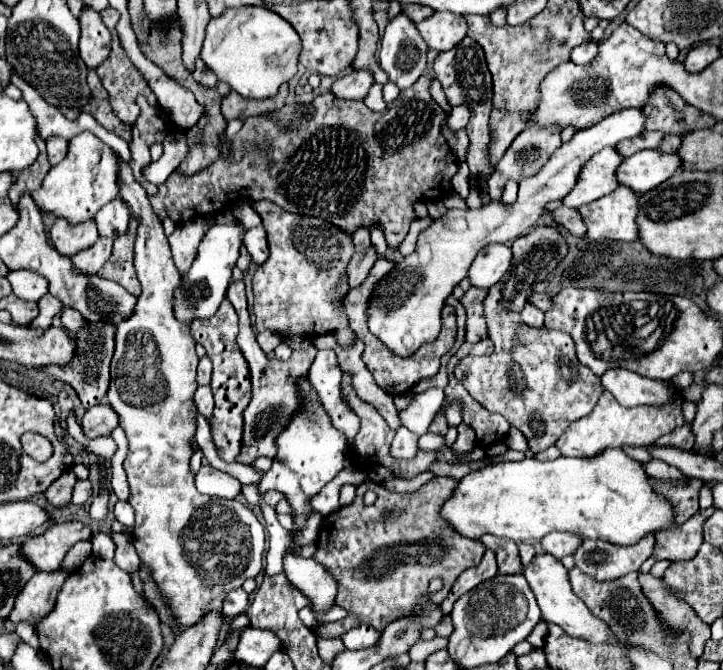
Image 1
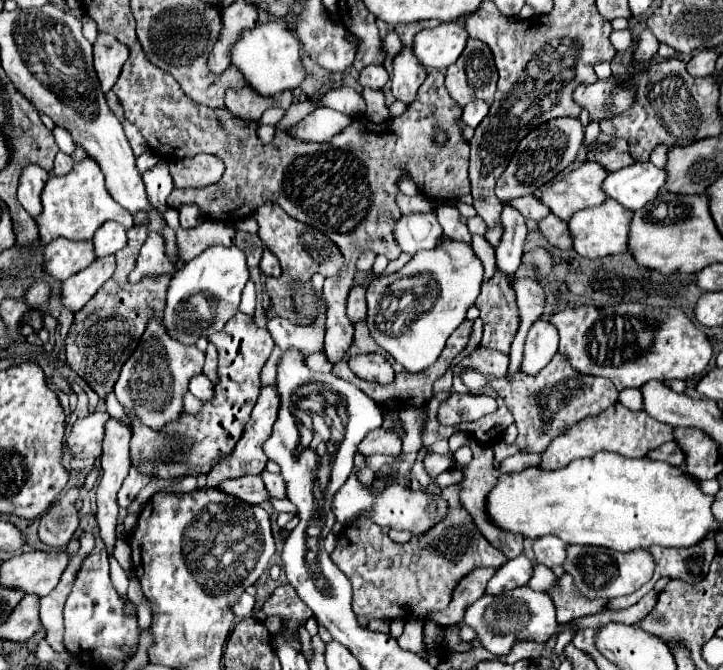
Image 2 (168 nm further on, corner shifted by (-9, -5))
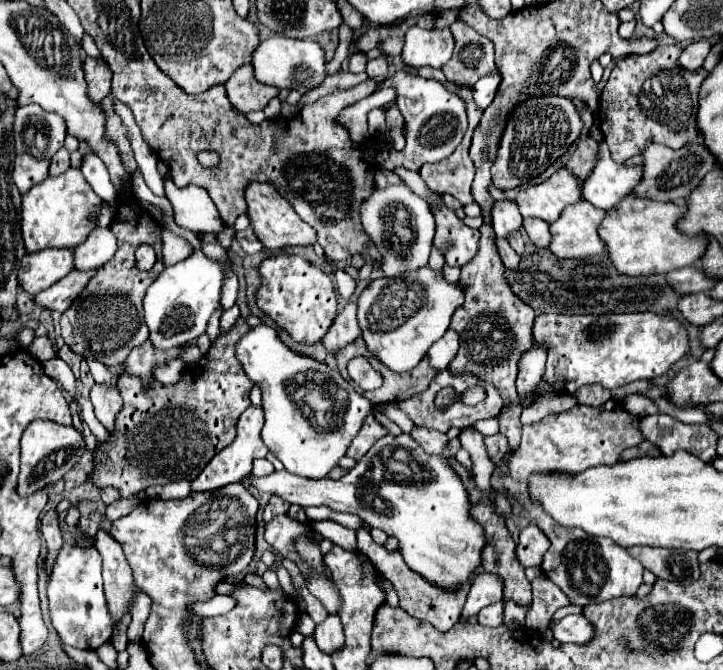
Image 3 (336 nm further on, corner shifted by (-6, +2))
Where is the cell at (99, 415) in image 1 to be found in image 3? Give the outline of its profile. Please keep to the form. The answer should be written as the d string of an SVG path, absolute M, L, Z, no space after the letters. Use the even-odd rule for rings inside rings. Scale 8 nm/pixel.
M34 420L22 434L20 446L20 474L18 474L18 494L30 496L60 478L80 460L84 452L84 438L74 426L62 426L48 420Z

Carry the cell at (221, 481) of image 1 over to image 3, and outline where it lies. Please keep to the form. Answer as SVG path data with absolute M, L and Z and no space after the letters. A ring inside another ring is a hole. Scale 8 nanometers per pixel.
M388 434L380 438L368 450L368 454L340 480L330 480L330 478L310 480L310 478L290 474L286 470L272 472L270 476L264 478L250 476L250 480L258 490L276 494L288 500L290 504L300 504L300 506L326 504L336 512L350 512L360 516L368 526L376 526L384 530L388 536L396 536L398 552L402 554L406 566L410 566L410 570L414 570L416 574L422 574L426 582L438 586L440 590L450 590L450 588L460 590L472 578L474 572L484 572L482 550L486 546L484 528L474 518L452 518L450 514L450 512L470 512L472 508L466 486L462 484L456 470L450 466L450 460L456 456L460 448L459 437L456 437L449 441L442 454L430 456L418 446L418 442L410 438L410 434L402 434L402 436ZM386 446L398 446L398 448L406 446L402 450L406 460L404 462L394 460L392 452L400 452L400 450L398 448L386 450ZM374 454L380 454L380 458L374 460L374 476L384 474L388 480L394 482L370 482L370 478L366 478L366 470L370 470L370 458L374 458ZM420 462L426 462L430 470ZM430 474L434 474L434 478L430 478ZM398 482L424 482L424 484L398 484ZM438 508L440 514L436 512Z

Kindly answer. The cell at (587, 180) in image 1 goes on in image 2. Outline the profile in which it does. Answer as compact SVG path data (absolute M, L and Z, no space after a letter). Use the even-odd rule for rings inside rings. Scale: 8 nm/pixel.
M585 161L581 167L573 169L565 179L541 191L539 199L551 207L551 213L569 221L573 213L587 207L597 207L607 199L605 193L601 193L601 181L605 181L607 175L609 173L605 173L601 165Z

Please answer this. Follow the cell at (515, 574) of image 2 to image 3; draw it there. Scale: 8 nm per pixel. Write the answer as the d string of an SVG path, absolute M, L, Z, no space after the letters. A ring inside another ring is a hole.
M484 572L478 578L474 578L474 584L468 592L460 620L468 620L470 616L476 616L484 606L490 606L500 600L502 600L502 578L496 574Z

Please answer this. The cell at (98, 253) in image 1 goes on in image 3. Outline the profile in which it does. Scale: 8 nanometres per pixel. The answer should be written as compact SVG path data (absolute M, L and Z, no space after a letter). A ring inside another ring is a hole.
M72 270L68 276L52 284L34 296L34 304L52 312L64 312L72 300L86 288L86 282L94 276L94 272L78 272Z

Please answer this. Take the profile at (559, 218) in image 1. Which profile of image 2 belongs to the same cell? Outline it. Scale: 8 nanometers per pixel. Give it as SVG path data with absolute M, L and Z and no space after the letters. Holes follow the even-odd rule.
M547 215L545 219L539 221L539 227L551 245L555 245L559 249L571 249L573 239L569 237L569 223L567 221L561 221L559 217Z

